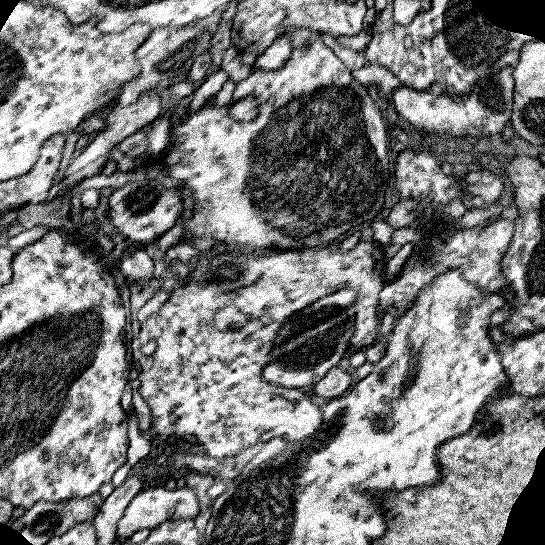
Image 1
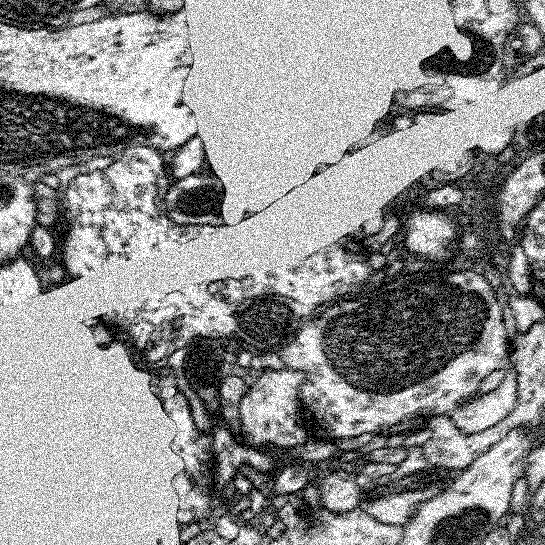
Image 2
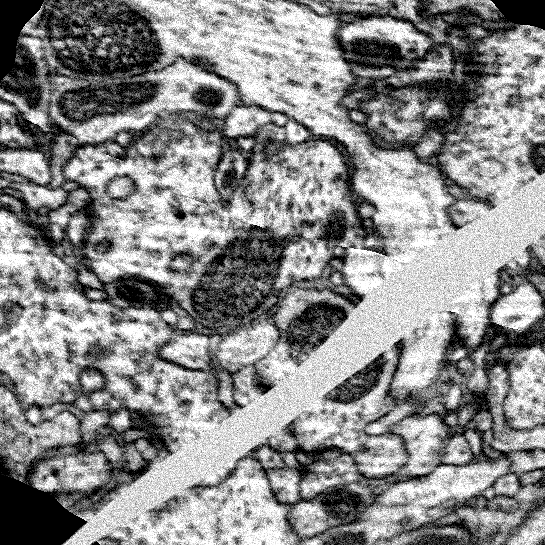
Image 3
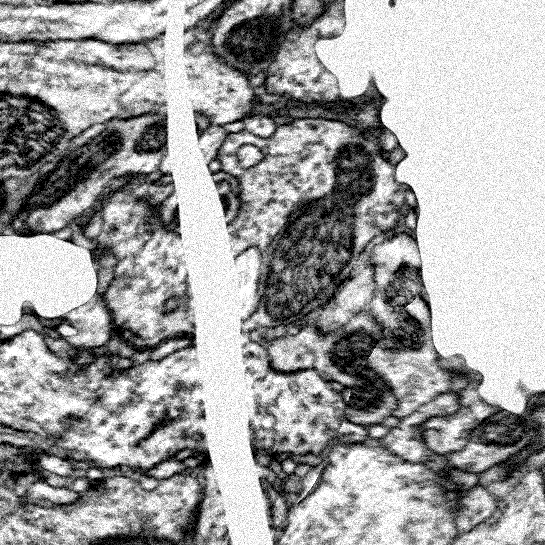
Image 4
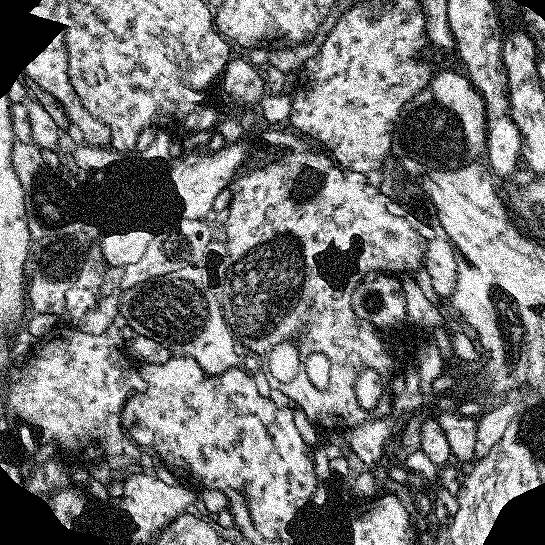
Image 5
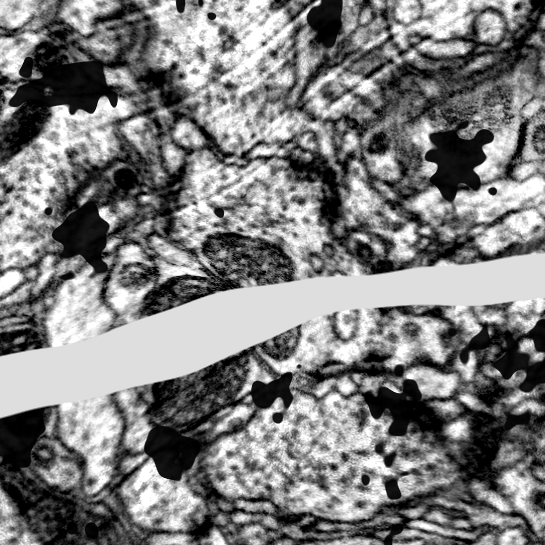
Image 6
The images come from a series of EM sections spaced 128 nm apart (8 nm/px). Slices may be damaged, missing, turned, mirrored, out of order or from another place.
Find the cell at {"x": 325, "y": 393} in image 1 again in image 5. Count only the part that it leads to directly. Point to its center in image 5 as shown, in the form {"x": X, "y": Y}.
{"x": 440, "y": 261}

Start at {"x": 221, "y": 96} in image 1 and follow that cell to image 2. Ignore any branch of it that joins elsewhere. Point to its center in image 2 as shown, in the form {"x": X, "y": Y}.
{"x": 352, "y": 444}

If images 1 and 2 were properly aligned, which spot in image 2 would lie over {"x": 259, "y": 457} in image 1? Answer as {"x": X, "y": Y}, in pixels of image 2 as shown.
{"x": 87, "y": 159}

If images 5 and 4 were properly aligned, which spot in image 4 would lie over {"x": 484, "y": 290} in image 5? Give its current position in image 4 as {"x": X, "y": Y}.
{"x": 137, "y": 142}

